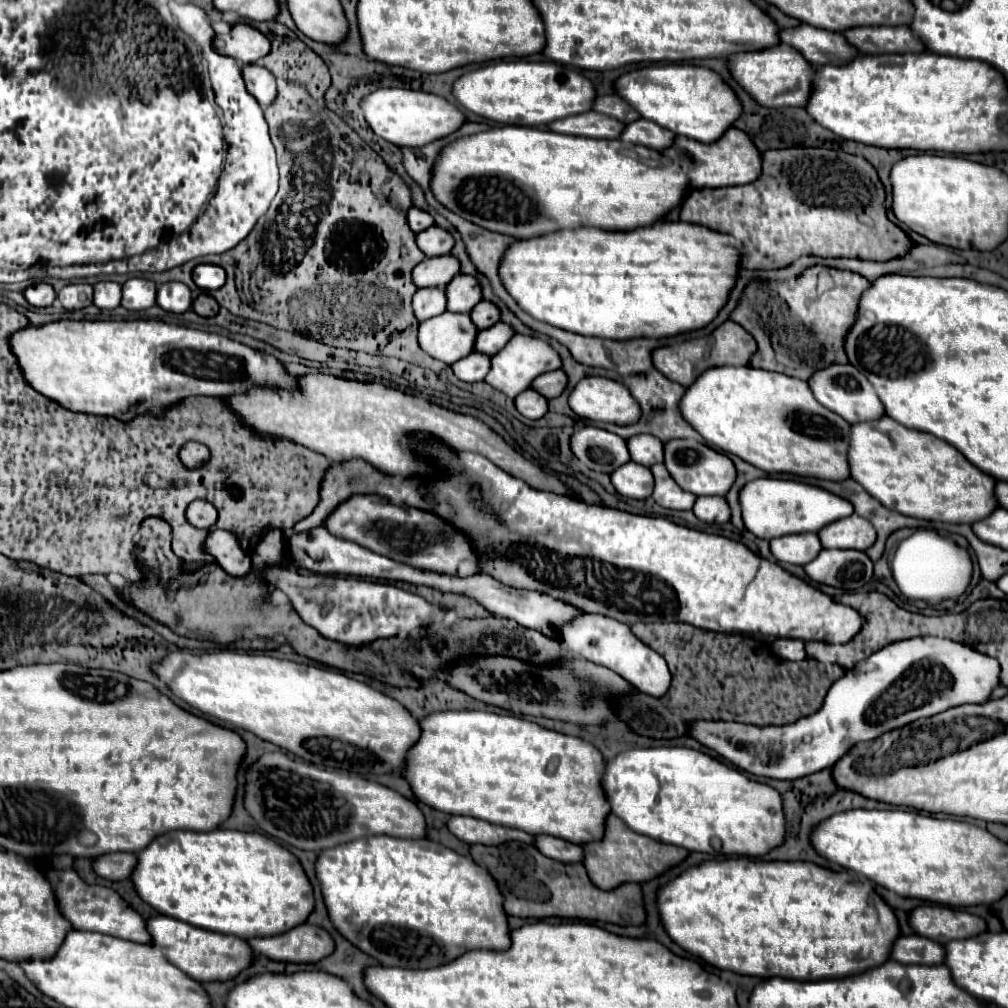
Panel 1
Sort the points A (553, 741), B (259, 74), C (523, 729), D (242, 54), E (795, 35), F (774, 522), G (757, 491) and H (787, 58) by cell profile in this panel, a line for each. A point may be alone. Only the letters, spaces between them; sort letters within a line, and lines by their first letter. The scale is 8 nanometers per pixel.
A C
B
D
E
F G
H

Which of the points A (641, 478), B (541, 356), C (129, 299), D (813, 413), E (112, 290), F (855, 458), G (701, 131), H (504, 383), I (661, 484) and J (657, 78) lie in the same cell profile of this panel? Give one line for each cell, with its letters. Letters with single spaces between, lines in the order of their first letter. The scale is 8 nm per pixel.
A
B H
C
D
E
F
G J
I

